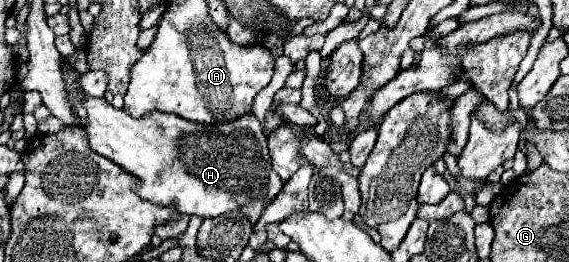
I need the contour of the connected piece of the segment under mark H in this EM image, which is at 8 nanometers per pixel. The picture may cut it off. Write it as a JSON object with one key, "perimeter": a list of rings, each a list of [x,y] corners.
{"perimeter":[[[63,60],[61,66],[63,66],[63,82],[65,82],[67,100],[73,112],[75,112],[73,92],[79,92],[79,100],[83,102],[87,110],[83,130],[87,132],[91,150],[119,164],[129,174],[135,174],[141,180],[141,186],[135,190],[141,198],[147,198],[163,206],[175,204],[177,212],[189,214],[189,216],[197,214],[203,218],[215,218],[229,210],[241,210],[255,224],[259,220],[261,208],[267,202],[271,202],[271,198],[275,198],[275,194],[283,188],[281,178],[271,168],[271,158],[267,152],[267,136],[263,134],[261,122],[253,114],[243,114],[223,124],[197,124],[177,114],[169,114],[161,110],[151,110],[143,114],[141,118],[133,118],[123,108],[115,108],[105,98],[87,96],[81,88],[81,74],[67,60]]]}

